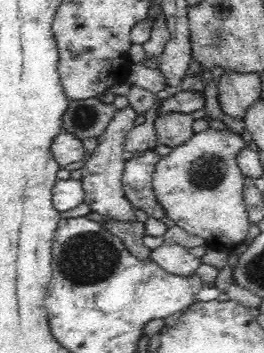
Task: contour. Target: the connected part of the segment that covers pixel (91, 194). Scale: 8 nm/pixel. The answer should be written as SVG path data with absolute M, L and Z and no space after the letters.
M133 104L123 106L121 110L115 112L113 119L109 121L109 125L98 137L98 146L87 160L82 170L82 187L84 188L84 203L89 205L91 212L105 215L111 220L119 221L135 221L134 207L126 198L126 194L122 189L122 174L124 171L125 160L121 158L124 152L126 135L133 130L135 120L138 116L142 116Z

